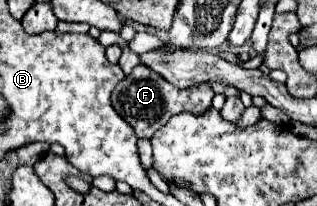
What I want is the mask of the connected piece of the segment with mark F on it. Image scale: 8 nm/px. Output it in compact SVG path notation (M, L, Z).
M137 65L113 91L111 101L115 111L127 121L131 123L131 127L135 129L135 133L141 139L151 139L153 133L163 127L173 115L189 111L189 113L205 113L211 107L213 101L213 89L209 83L199 83L197 87L187 87L187 89L179 89L173 87L169 81L165 81L161 75L157 75L153 69L145 67L145 65Z

